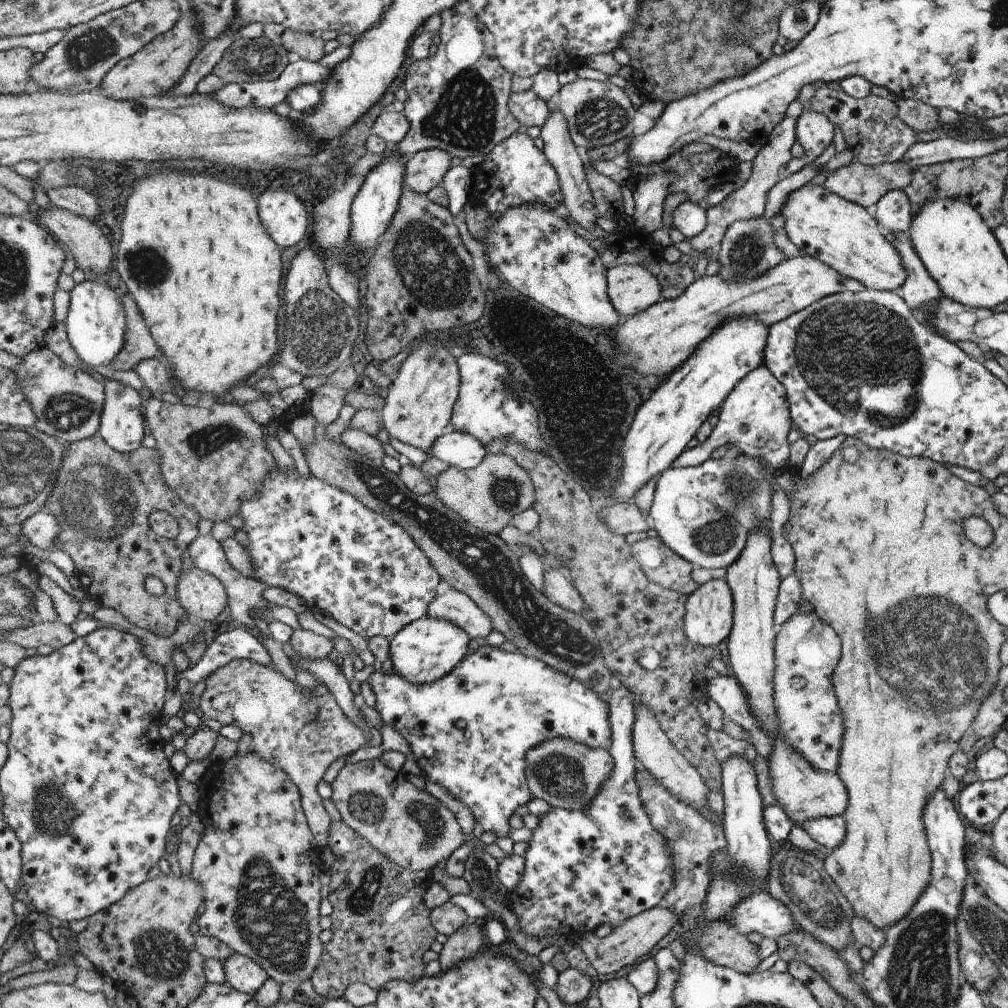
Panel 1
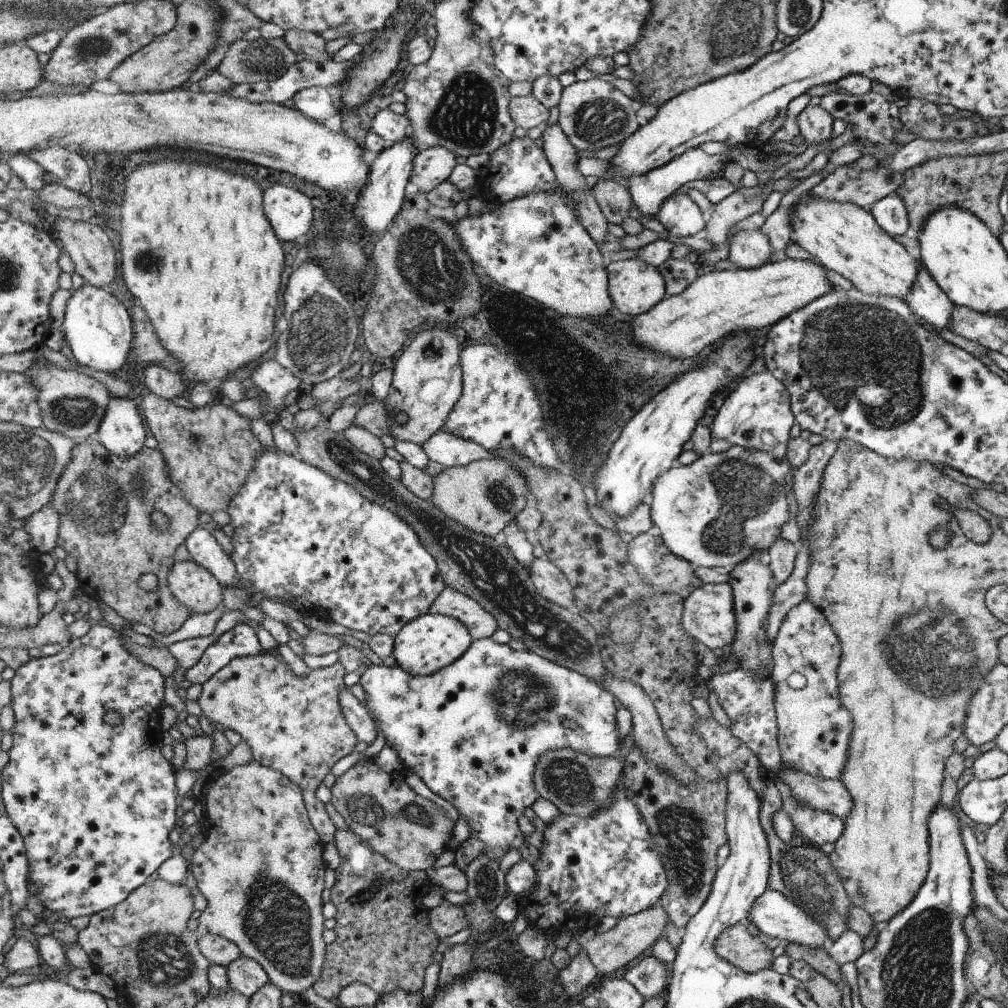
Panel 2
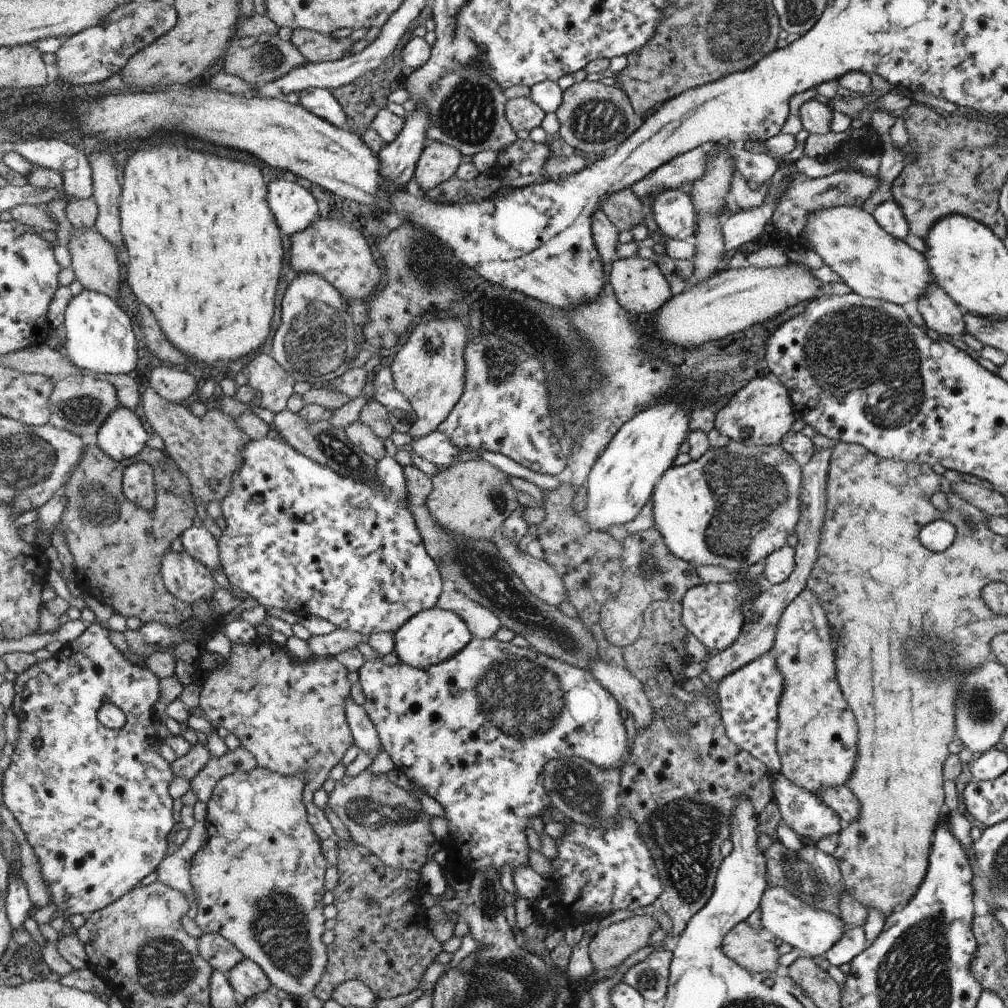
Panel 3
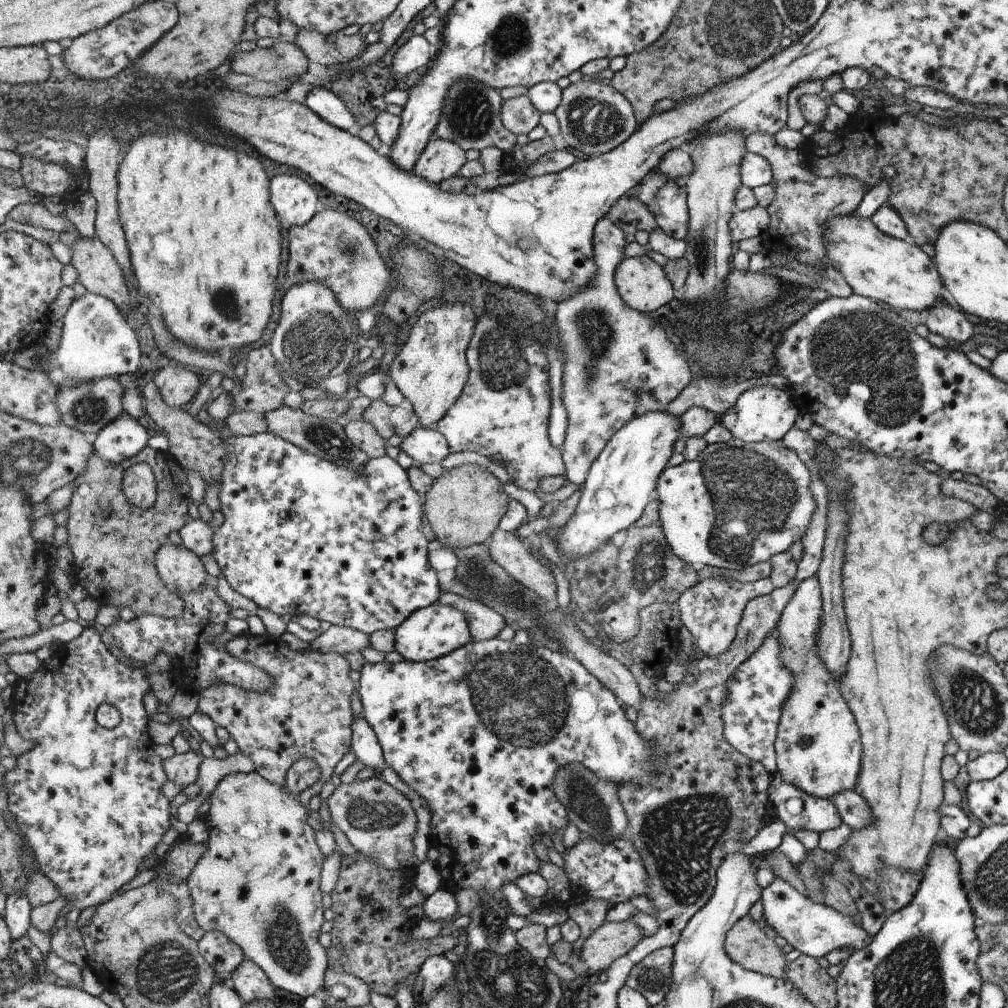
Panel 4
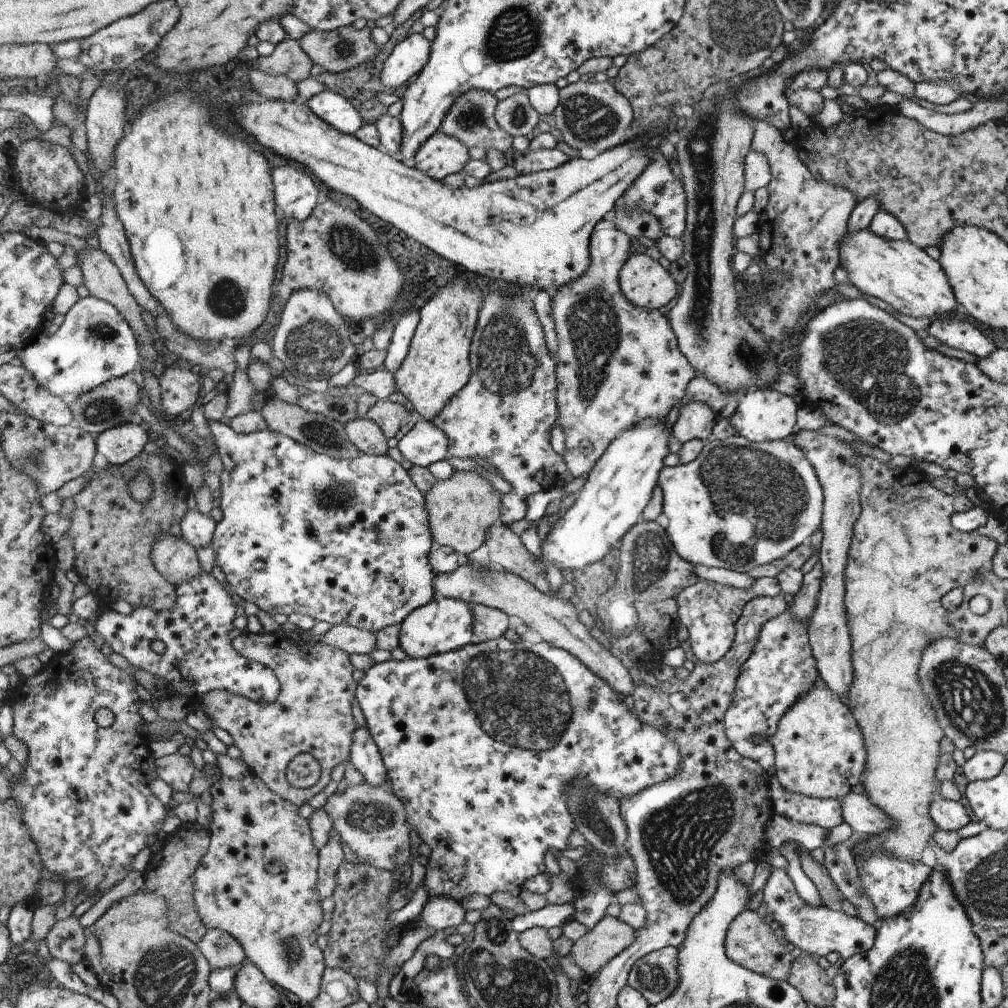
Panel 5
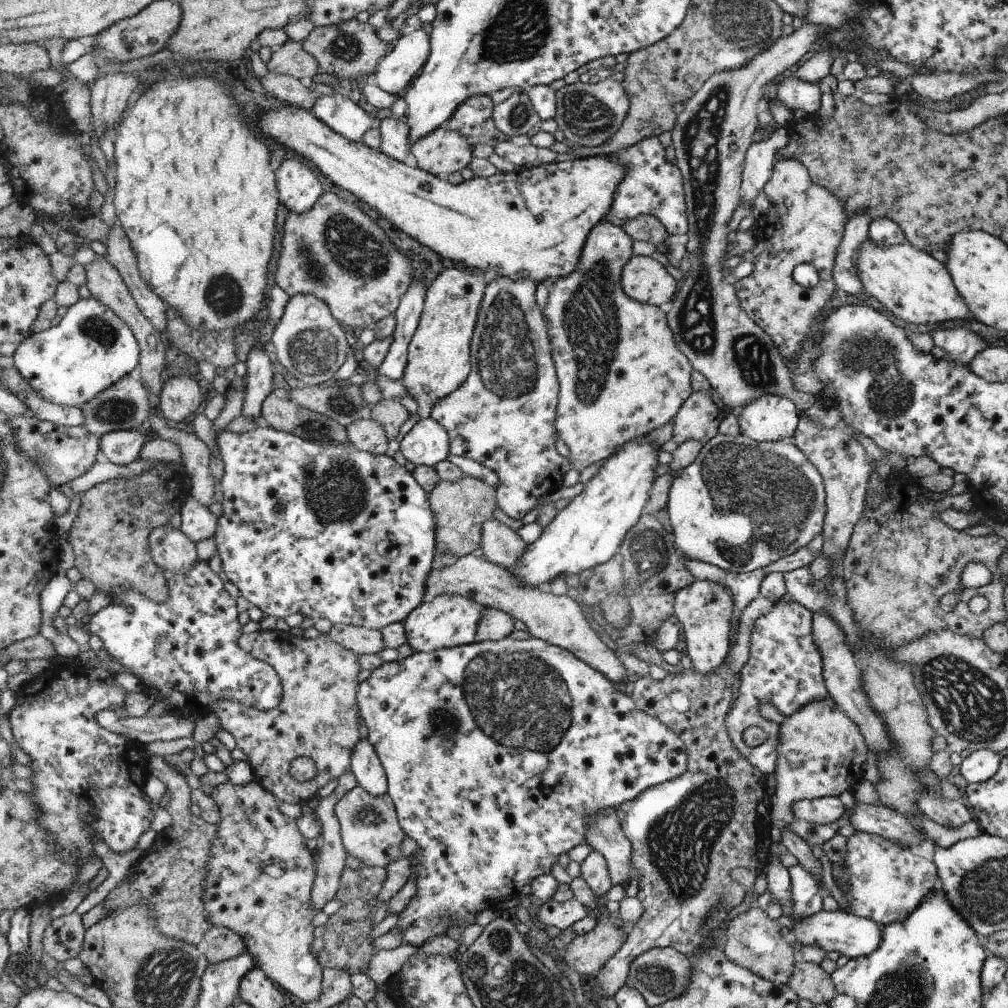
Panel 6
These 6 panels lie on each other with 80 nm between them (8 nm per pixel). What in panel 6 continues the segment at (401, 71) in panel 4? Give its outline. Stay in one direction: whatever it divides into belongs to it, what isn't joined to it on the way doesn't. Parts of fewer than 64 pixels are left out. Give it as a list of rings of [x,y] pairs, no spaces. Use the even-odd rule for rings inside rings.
[[[424,30],[405,31],[378,64],[372,81],[384,92],[397,96],[420,74],[429,54],[429,36]]]

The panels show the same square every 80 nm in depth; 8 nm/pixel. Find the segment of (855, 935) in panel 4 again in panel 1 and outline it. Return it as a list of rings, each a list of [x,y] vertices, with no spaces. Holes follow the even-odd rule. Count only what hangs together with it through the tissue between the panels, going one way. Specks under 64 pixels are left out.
[[[765,889],[754,893],[752,896],[748,896],[748,898],[744,898],[734,908],[734,912],[730,912],[730,916],[726,916],[726,921],[730,925],[733,925],[738,932],[742,932],[742,934],[748,935],[750,932],[758,932],[762,937],[773,938],[775,940],[780,938],[780,936],[786,936],[786,934],[790,934],[790,932],[801,928],[793,918],[786,904],[777,900],[776,897],[772,897]]]

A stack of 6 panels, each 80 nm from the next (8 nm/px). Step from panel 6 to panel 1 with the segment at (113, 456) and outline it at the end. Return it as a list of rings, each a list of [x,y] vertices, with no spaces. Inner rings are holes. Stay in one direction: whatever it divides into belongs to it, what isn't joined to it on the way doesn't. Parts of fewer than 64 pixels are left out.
[[[114,380],[106,382],[105,394],[100,430],[96,434],[116,452],[130,454],[138,451],[143,446],[144,434],[148,434],[148,431],[144,430],[144,414],[142,414],[142,398],[140,398],[140,394],[130,386],[124,386],[124,384]]]

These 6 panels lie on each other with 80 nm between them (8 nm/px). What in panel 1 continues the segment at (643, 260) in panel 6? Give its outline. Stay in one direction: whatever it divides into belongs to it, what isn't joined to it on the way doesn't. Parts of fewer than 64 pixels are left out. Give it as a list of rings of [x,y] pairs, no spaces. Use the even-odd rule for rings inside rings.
[[[621,264],[608,270],[608,292],[618,314],[633,318],[662,299],[657,274],[645,265]]]

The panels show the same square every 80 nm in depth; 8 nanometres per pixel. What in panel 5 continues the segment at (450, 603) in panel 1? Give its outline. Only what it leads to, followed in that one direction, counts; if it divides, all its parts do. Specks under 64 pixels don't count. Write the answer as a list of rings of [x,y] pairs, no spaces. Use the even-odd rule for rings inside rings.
[[[473,604],[475,641],[482,643],[504,637],[509,628],[509,616],[502,610]]]

